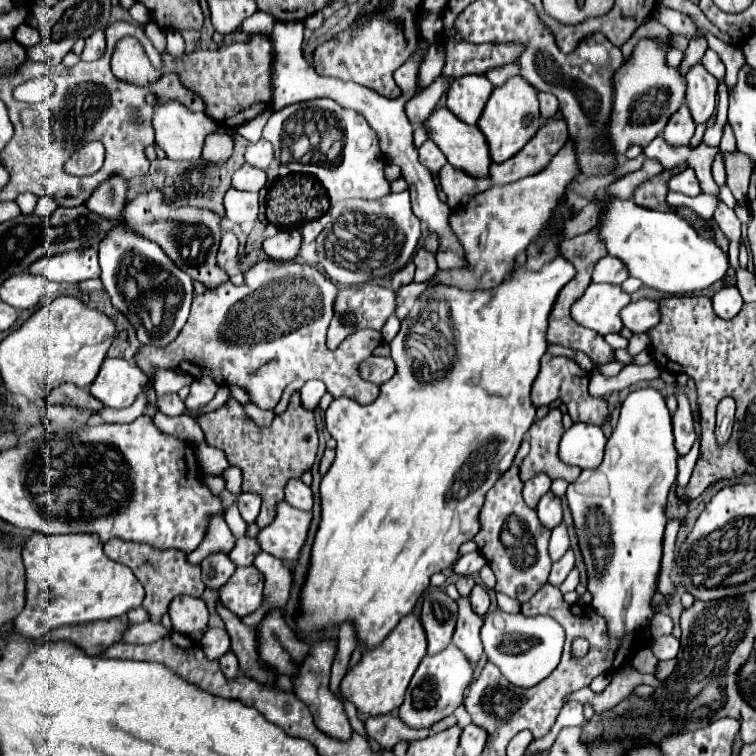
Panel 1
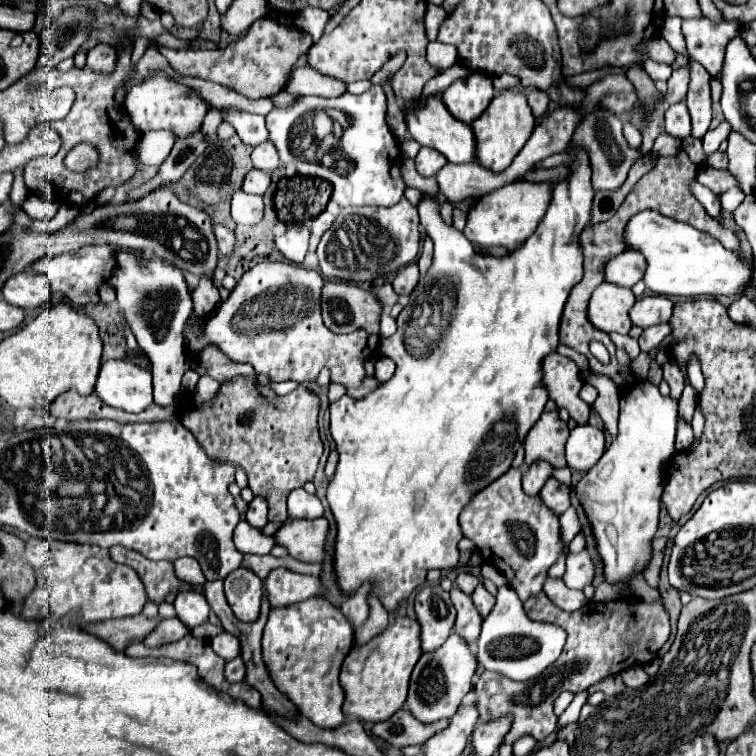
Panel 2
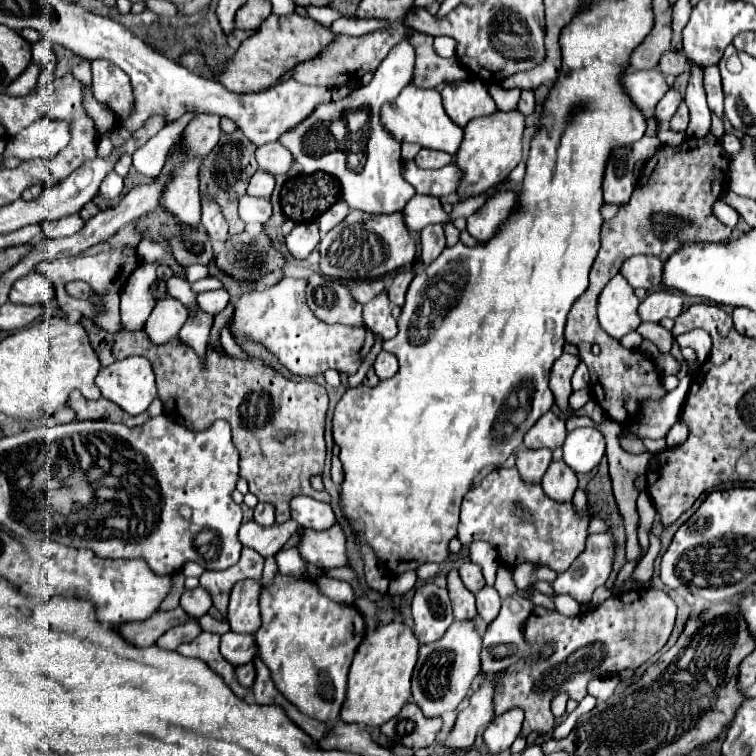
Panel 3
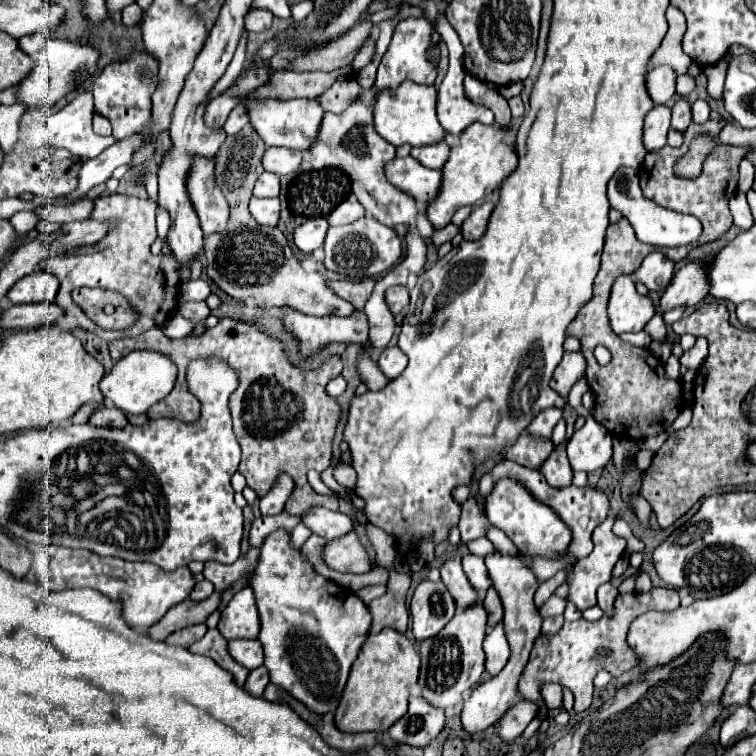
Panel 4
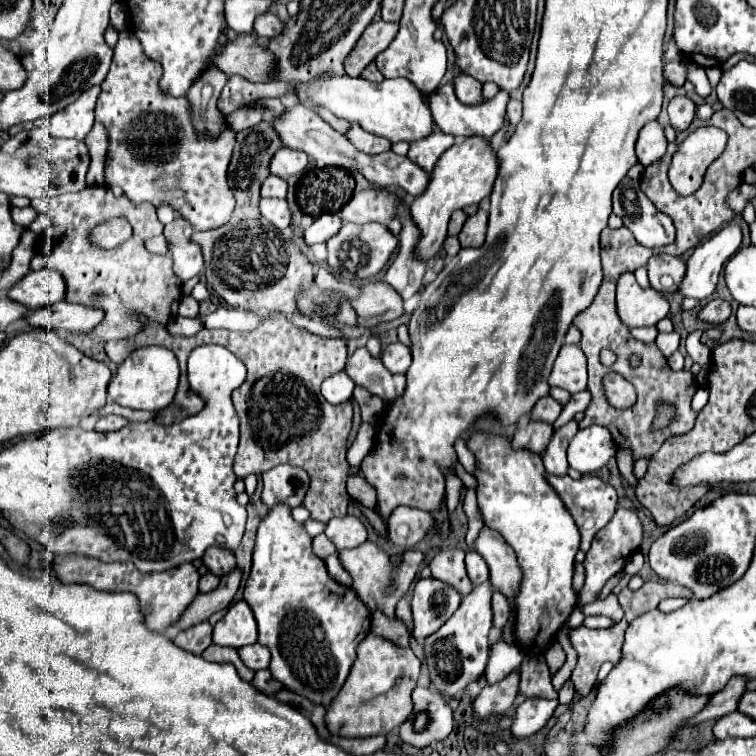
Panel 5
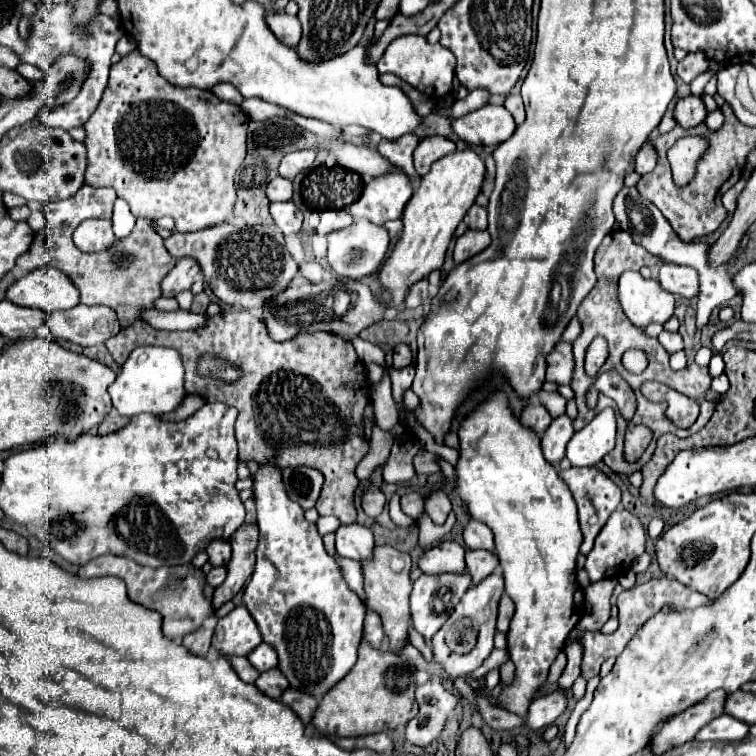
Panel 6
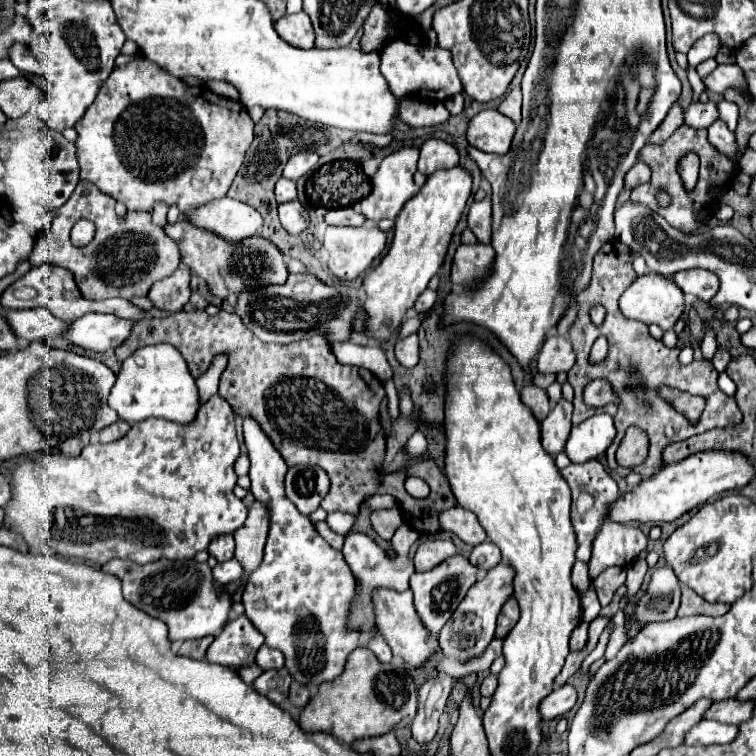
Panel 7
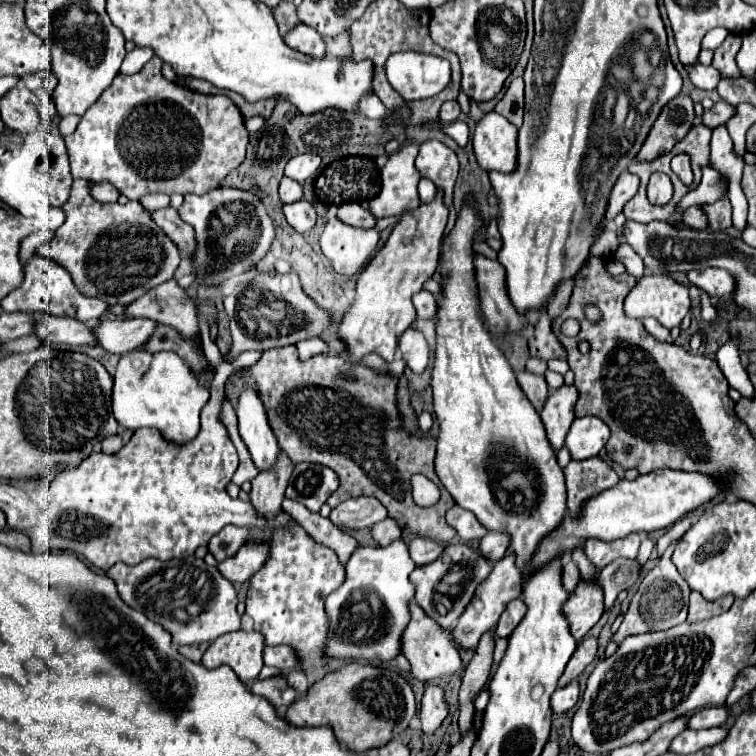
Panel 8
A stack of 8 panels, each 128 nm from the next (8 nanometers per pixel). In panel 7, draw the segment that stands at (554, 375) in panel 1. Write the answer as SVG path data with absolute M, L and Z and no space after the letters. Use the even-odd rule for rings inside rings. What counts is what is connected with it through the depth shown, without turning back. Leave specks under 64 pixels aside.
M548 334L544 338L544 344L538 352L536 364L538 372L560 372L560 370L570 370L574 366L574 350L566 336L560 334Z

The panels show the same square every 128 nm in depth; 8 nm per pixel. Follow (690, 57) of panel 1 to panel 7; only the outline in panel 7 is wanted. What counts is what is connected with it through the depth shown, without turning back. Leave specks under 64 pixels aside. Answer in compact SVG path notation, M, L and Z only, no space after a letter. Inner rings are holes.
M636 162L624 178L624 190L634 190L636 186L640 186L648 180L650 180L650 168L644 162Z

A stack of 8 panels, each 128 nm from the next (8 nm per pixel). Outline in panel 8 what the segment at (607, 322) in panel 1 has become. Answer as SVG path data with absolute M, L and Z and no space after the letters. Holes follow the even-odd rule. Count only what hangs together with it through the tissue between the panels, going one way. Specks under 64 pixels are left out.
M648 274L638 280L624 302L630 318L656 318L662 326L680 326L690 310L688 288L664 274Z

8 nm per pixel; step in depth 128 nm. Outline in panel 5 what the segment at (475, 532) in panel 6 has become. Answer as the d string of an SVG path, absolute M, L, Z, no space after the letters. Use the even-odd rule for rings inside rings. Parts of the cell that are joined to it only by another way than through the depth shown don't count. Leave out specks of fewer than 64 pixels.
M482 528L480 536L474 542L474 550L490 566L490 582L496 590L508 594L508 600L514 606L516 582L520 582L520 568L516 566L514 550L504 542L504 538L490 528Z

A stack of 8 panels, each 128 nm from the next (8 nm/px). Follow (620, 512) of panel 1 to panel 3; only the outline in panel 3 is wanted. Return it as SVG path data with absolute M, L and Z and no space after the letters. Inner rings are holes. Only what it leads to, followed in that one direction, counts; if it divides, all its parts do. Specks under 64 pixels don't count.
M690 376L680 378L676 390L668 392L660 402L648 402L644 406L644 414L636 426L626 426L626 430L638 434L638 438L664 438L668 430L678 422L680 410L686 402L686 394L690 388Z

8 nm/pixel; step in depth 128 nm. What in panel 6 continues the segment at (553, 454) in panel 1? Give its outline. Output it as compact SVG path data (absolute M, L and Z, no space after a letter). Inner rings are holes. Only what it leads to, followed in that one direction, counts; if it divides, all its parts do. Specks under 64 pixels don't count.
M540 392L540 402L546 406L546 410L552 414L552 418L564 414L566 410L566 398L560 396L558 392Z

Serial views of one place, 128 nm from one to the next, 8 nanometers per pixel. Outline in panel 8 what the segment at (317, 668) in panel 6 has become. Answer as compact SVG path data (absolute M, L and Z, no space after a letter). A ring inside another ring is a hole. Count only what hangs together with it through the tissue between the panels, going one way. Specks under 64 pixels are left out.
M246 388L240 392L236 414L240 436L248 446L252 460L256 462L256 468L264 470L272 466L272 462L276 462L278 442L274 438L272 428L268 426L268 416L256 390ZM296 522L284 530L272 534L272 554L268 562L250 578L250 590L246 600L246 614L254 620L254 630L264 634L266 646L288 644L302 658L302 668L324 666L322 654L328 630L328 618L324 614L324 598L344 582L344 566L340 566L336 554L318 542L312 542L304 528Z

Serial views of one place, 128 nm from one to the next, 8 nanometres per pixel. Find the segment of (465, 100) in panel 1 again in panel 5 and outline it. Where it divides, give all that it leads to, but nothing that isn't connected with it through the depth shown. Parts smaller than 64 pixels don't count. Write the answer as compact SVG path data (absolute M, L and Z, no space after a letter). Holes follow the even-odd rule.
M452 84L440 86L432 96L430 96L430 112L434 122L440 126L442 132L452 134L452 136L480 136L490 140L502 126L506 120L506 104L509 102L509 95L506 91L500 90L494 98L492 98L492 106L464 106L456 94Z

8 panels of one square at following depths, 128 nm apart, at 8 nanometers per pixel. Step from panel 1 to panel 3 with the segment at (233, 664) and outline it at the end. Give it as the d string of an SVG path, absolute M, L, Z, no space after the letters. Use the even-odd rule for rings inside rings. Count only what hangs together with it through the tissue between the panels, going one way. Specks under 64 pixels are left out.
M250 662L250 664L238 666L238 668L236 668L236 678L238 678L238 682L240 682L244 688L252 688L254 678L256 678L256 668L254 668L254 664Z

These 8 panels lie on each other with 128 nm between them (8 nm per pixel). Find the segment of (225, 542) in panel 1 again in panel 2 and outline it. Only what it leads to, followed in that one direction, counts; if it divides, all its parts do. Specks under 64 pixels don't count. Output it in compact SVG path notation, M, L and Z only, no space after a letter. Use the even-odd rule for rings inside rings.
M178 558L174 562L174 568L176 568L176 576L182 580L182 582L190 582L190 584L202 584L206 578L200 570L200 564L194 560L194 558Z

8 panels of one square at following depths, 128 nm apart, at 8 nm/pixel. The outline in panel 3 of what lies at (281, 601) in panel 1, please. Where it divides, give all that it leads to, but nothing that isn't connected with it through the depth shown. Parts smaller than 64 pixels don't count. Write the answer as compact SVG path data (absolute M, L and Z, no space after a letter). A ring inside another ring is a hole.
M286 548L280 554L276 554L276 562L278 562L278 570L282 574L296 574L296 576L312 578L310 574L306 574L306 566L296 548ZM314 578L314 582L318 584L320 592L324 592L334 602L346 602L346 604L354 602L354 592L348 582L334 580L334 578Z

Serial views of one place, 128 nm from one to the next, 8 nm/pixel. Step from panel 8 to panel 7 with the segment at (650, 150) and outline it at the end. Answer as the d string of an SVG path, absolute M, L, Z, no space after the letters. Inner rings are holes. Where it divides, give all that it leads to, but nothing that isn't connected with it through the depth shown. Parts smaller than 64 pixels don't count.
M676 102L672 106L672 110L668 112L668 116L664 118L664 122L654 130L654 134L650 136L650 144L664 144L680 126L684 124L684 110L682 106Z

